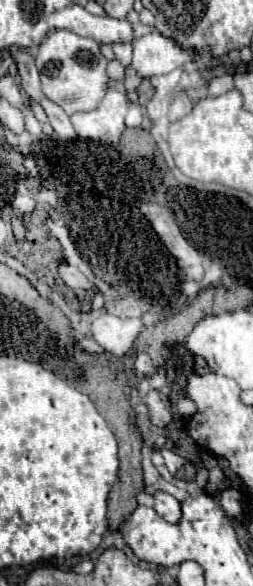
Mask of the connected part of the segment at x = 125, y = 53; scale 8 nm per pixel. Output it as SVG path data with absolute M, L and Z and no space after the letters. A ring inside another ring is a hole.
M113 43L113 53L117 56L117 59L129 68L132 60L133 49L131 44L125 43Z

